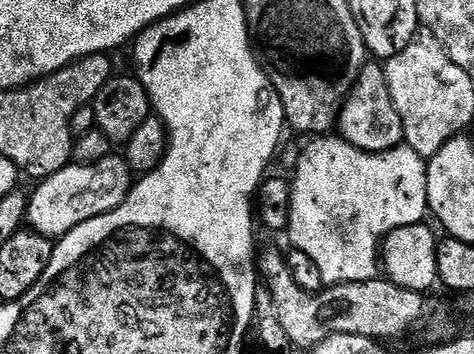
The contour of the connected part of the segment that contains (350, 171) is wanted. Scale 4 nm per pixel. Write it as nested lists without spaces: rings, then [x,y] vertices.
[[[320,134],[313,140],[316,141],[305,146],[304,153],[296,164],[292,192],[290,188],[286,196],[286,236],[292,239],[292,244],[298,251],[305,252],[316,263],[321,278],[328,283],[325,285],[343,286],[375,280],[382,268],[378,259],[382,241],[394,230],[421,223],[429,215],[426,190],[428,165],[425,157],[407,146],[391,148],[385,152],[363,152],[336,134]]]

